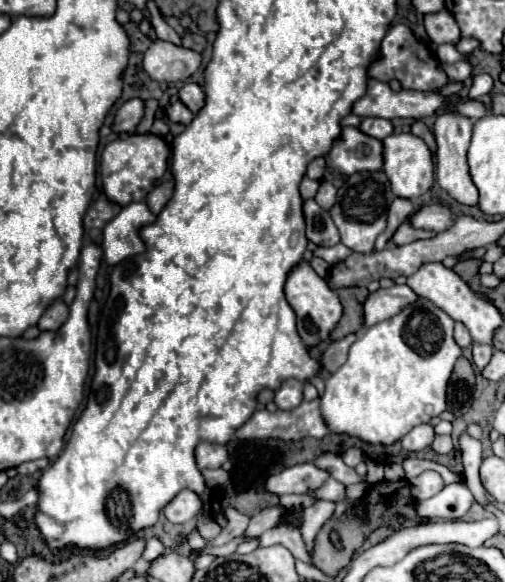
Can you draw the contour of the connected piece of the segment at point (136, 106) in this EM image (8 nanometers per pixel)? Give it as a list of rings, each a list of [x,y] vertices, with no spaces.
[[[133,98],[129,102],[125,102],[117,114],[115,114],[115,122],[113,122],[113,132],[129,132],[133,134],[139,120],[143,116],[143,102],[139,102],[139,98]]]

